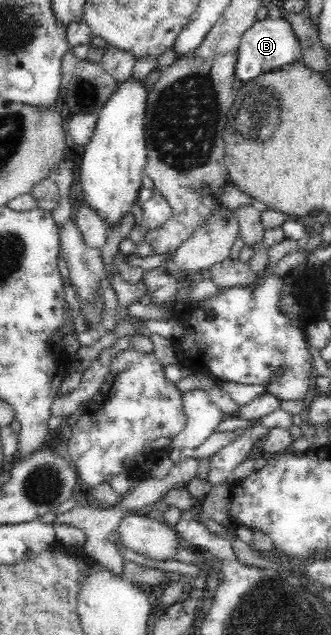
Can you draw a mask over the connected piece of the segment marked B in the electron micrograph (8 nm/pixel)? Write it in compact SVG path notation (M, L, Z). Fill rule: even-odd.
M267 16L266 19L255 21L242 35L237 49L234 77L240 79L245 85L262 73L274 71L283 65L295 63L295 61L302 61L302 53L299 40L294 36L291 24L285 21L284 17L272 19Z

